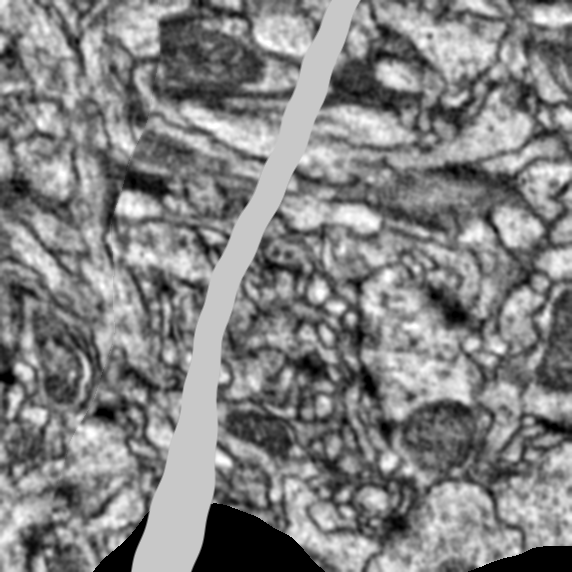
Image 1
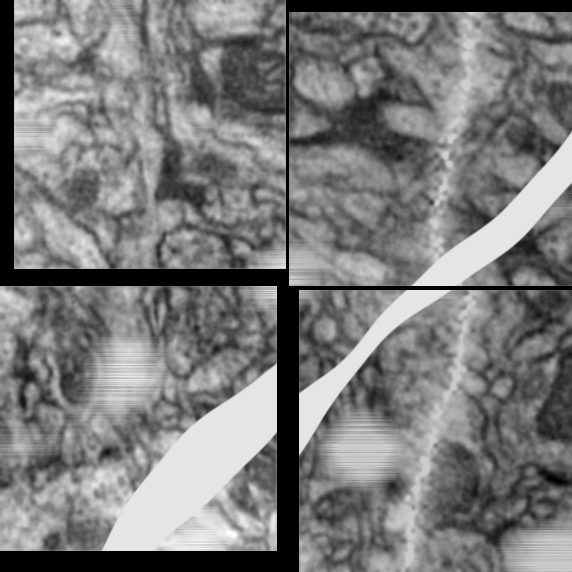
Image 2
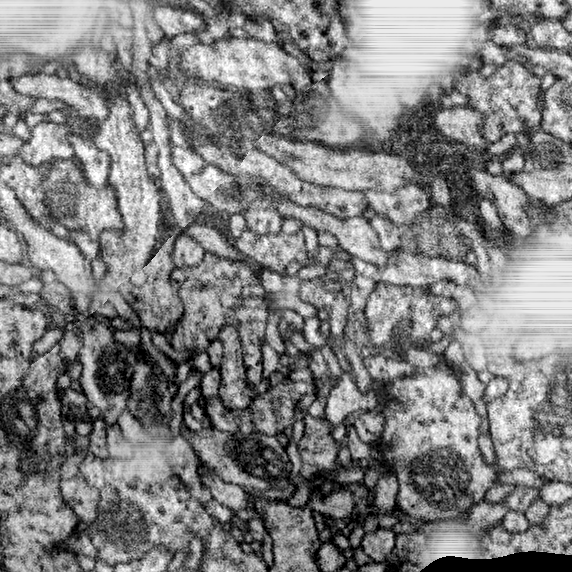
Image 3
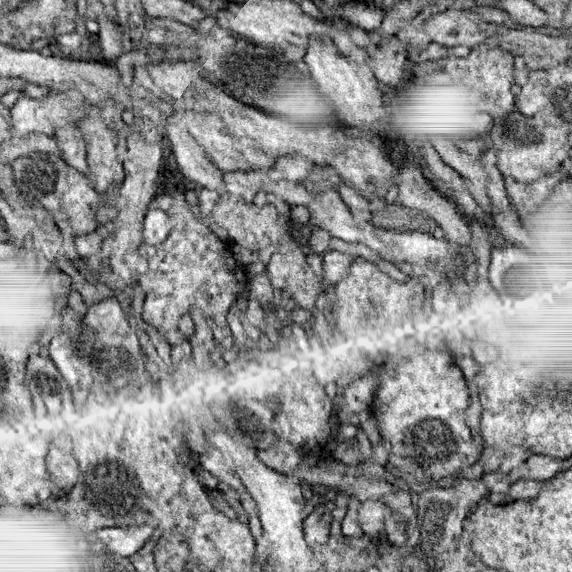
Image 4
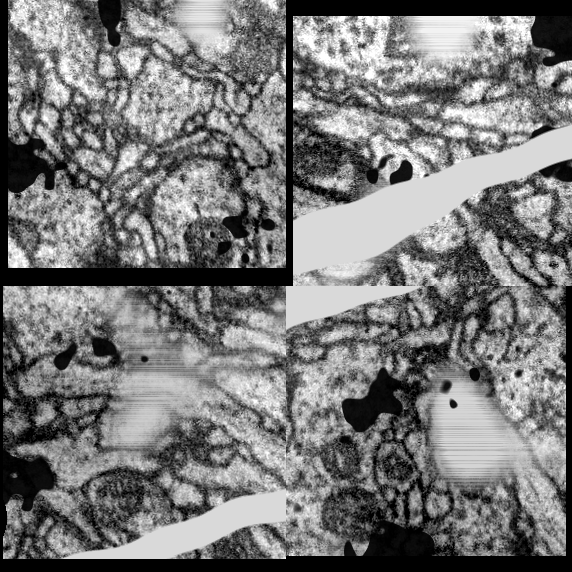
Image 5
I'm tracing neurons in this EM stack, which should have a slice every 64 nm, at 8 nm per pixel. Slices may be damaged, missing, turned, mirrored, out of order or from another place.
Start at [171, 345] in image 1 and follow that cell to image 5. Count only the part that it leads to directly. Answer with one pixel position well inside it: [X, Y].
[526, 427]

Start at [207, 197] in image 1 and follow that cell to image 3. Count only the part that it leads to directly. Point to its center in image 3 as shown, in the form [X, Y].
[262, 215]

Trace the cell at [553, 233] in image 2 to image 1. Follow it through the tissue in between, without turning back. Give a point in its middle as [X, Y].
[540, 184]

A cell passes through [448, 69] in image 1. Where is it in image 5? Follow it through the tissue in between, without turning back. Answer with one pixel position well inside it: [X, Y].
[571, 194]

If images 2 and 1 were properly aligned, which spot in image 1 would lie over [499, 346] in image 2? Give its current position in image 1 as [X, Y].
[488, 301]

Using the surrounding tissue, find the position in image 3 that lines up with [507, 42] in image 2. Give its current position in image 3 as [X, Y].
[537, 59]

